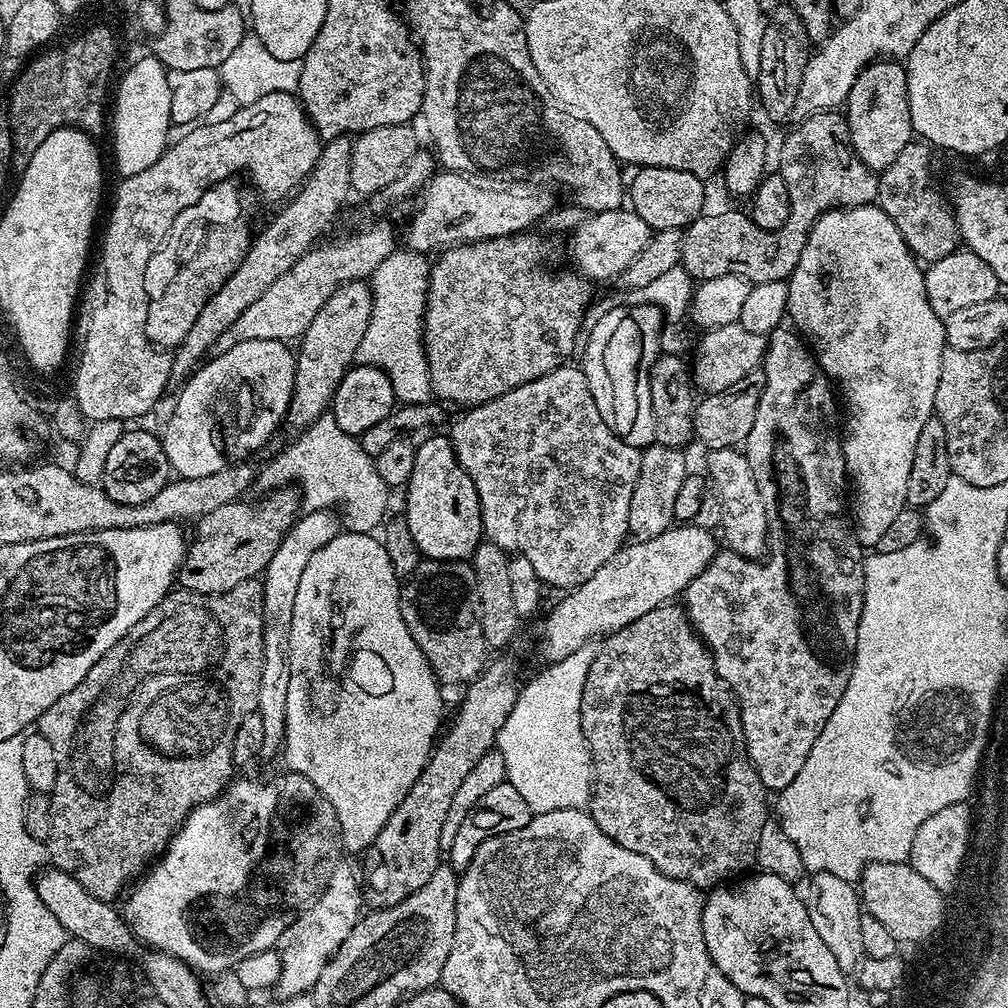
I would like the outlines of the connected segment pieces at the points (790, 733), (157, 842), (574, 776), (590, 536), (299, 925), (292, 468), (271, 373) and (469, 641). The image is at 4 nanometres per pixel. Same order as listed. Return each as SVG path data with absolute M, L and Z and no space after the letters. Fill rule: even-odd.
M788 326L775 328L768 336L768 349L764 351L762 371L764 389L762 398L758 402L758 414L754 414L754 426L746 441L746 455L750 462L750 470L754 470L758 490L762 490L762 502L766 502L770 551L763 562L759 559L747 560L746 557L739 556L737 552L731 550L717 551L716 557L708 563L706 570L702 570L702 574L698 574L698 578L694 578L694 582L690 582L684 589L682 604L696 635L707 644L708 651L712 654L712 661L716 663L716 673L728 685L732 695L736 697L736 703L740 706L746 750L758 778L762 778L765 788L769 790L783 790L790 786L790 782L794 782L794 778L798 778L798 770L802 770L806 758L810 758L810 750L814 750L814 742L818 742L818 734L822 734L822 726L826 726L830 714L834 714L834 706L838 706L838 702L842 702L842 694L846 694L846 686L850 682L852 673L852 657L856 654L858 622L864 609L866 552L860 539L856 537L856 529L850 519L849 501L848 504L844 501L844 488L846 492L849 478L844 465L842 416L838 411L838 396L834 391L832 381L821 370L811 347Z
M257 578L238 582L234 590L226 590L220 596L203 596L197 592L183 590L169 592L162 602L158 602L158 606L154 606L154 610L150 610L150 614L146 614L146 618L142 618L142 622L138 622L138 626L134 626L128 632L140 642L140 646L115 644L109 651L114 660L108 660L103 656L98 662L94 662L94 666L90 666L90 674L86 674L86 678L82 678L82 682L78 682L78 686L74 686L70 694L62 694L62 698L58 698L58 702L54 702L54 706L50 706L50 710L46 710L46 714L40 716L38 731L46 738L46 742L50 742L50 747L54 750L54 759L58 762L58 778L54 778L54 786L50 793L52 825L46 841L48 858L51 867L73 876L87 892L94 894L94 898L112 902L115 901L115 896L123 897L129 885L139 881L149 865L163 856L176 831L183 826L184 819L191 816L195 808L215 800L233 783L232 771L237 771L238 768L232 760L234 734L238 734L238 726L242 726L242 721L256 711L258 686L262 686L263 589L263 579ZM128 648L130 660L120 658L122 652L128 652Z
M591 647L580 648L561 660L549 663L528 685L521 687L516 694L516 701L502 722L502 730L496 739L495 751L502 754L502 762L506 762L506 780L526 798L526 806L535 814L562 810L563 808L584 808L592 799L594 769L592 752L584 737L584 727L580 717L582 706L582 690L586 686L588 671L592 665L594 652Z
M568 367L556 368L550 374L542 374L542 378L534 378L534 382L526 382L490 402L469 407L465 411L468 413L458 417L456 425L453 426L452 432L450 431L454 454L466 470L466 474L470 474L470 478L478 490L484 536L504 552L528 559L534 565L534 571L538 573L541 584L545 586L553 584L556 588L564 588L563 590L571 590L576 585L586 582L586 578L590 578L590 574L594 574L594 570L598 570L598 566L606 566L606 562L610 562L610 558L614 558L617 550L624 547L630 536L628 530L630 498L634 495L634 486L638 482L638 474L642 470L641 449L626 446L626 442L619 440L610 430L610 426L606 426L606 422L602 422L602 414L598 414L594 394L590 394L590 386L586 382L583 371L579 367Z
M347 871L336 872L331 891L327 891L324 899L319 898L314 906L299 913L285 930L278 943L282 974L274 989L277 997L287 998L311 993L318 982L318 974L322 974L329 958L342 946L342 942L346 942L346 938L350 938L350 930L354 930L361 915L360 892L362 884L353 883L352 876Z
M331 414L317 416L301 432L304 433L297 440L290 441L264 469L259 469L258 484L261 484L264 490L295 486L302 497L305 509L335 510L342 517L343 527L347 531L375 533L389 515L390 489L386 482L382 482L382 474L378 474L374 457L360 451L359 439L338 430L338 422L334 422Z
M283 340L238 342L238 346L201 363L177 391L181 392L176 396L172 417L162 431L162 443L173 473L185 480L206 478L206 474L218 474L229 461L247 461L248 455L258 451L275 434L280 420L282 424L287 417L295 377L296 358L293 349Z
M421 559L415 575L400 589L400 609L410 638L418 642L418 650L441 685L467 686L484 671L490 649L482 634L478 582L471 563Z

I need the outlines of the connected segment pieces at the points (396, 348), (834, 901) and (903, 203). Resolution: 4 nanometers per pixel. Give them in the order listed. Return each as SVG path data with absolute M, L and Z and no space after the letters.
M397 248L378 264L370 277L371 318L355 351L354 362L373 365L387 373L401 405L427 404L433 397L423 342L423 316L430 272L429 259L423 253Z
M818 872L811 877L812 889L806 892L806 903L810 922L814 922L814 930L822 937L822 942L834 954L838 966L844 973L852 974L864 963L864 947L862 946L862 901L857 889L851 883L838 878L829 872Z
M913 140L908 143L894 162L879 173L877 196L877 205L898 227L909 251L928 264L957 251L960 244L956 216L936 182L932 155L933 151L925 141Z

